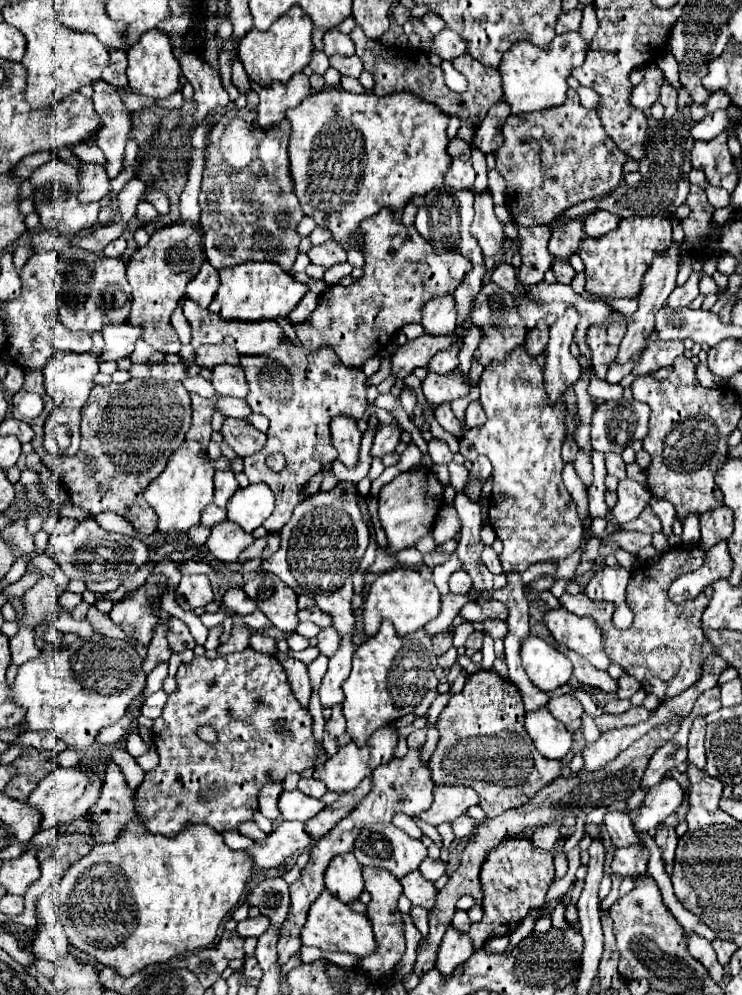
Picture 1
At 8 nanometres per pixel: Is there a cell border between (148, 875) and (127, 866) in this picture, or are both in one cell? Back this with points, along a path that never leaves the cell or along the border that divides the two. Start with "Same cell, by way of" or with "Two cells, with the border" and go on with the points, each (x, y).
Same cell, by way of (137, 864)

